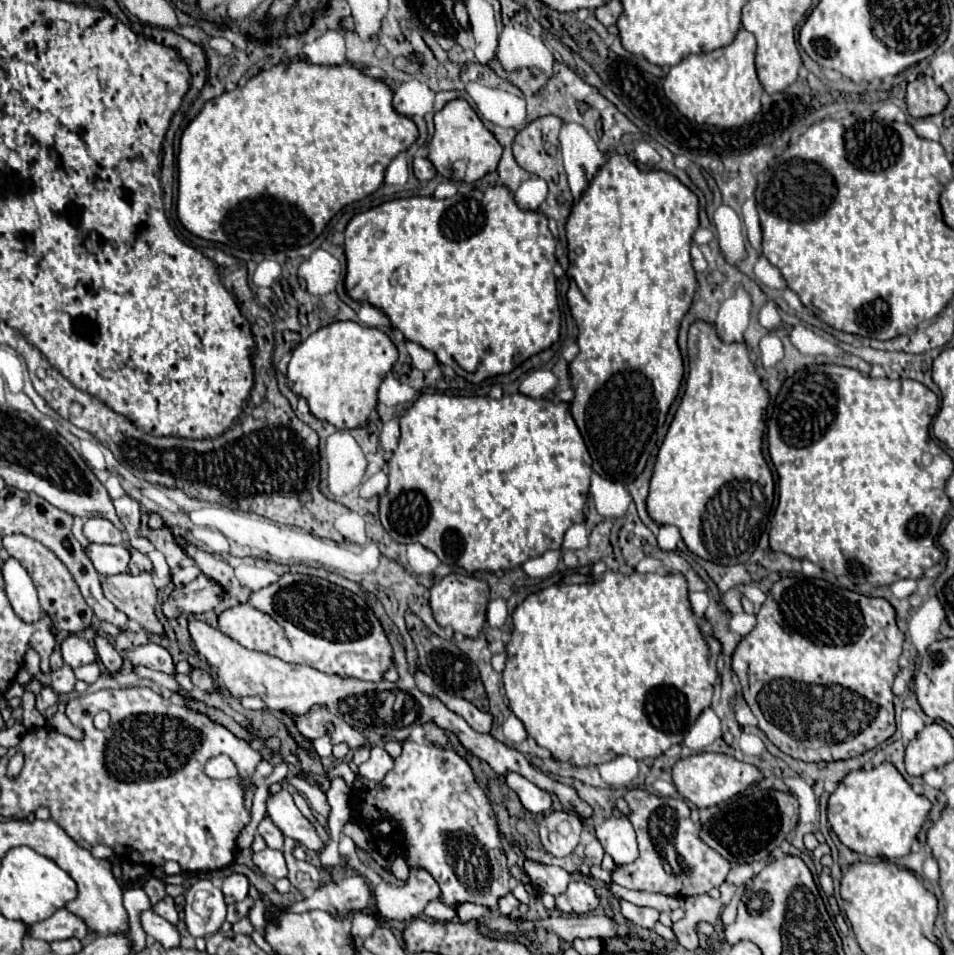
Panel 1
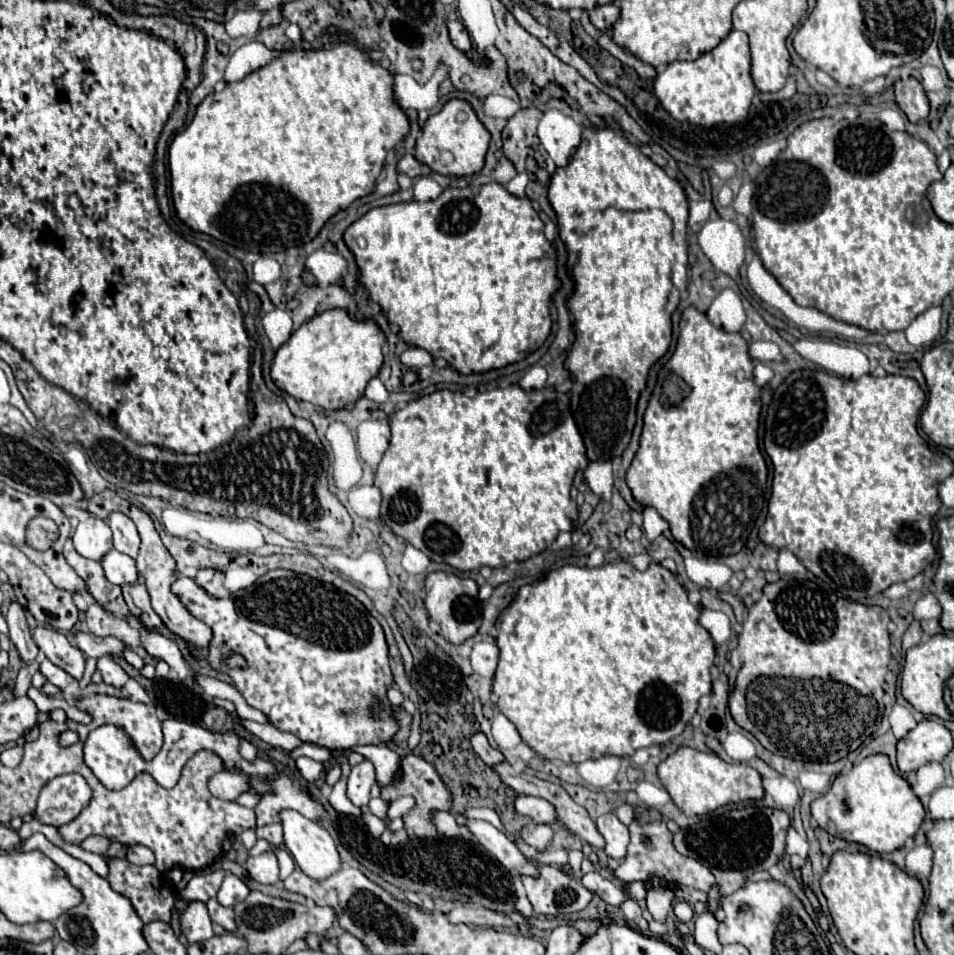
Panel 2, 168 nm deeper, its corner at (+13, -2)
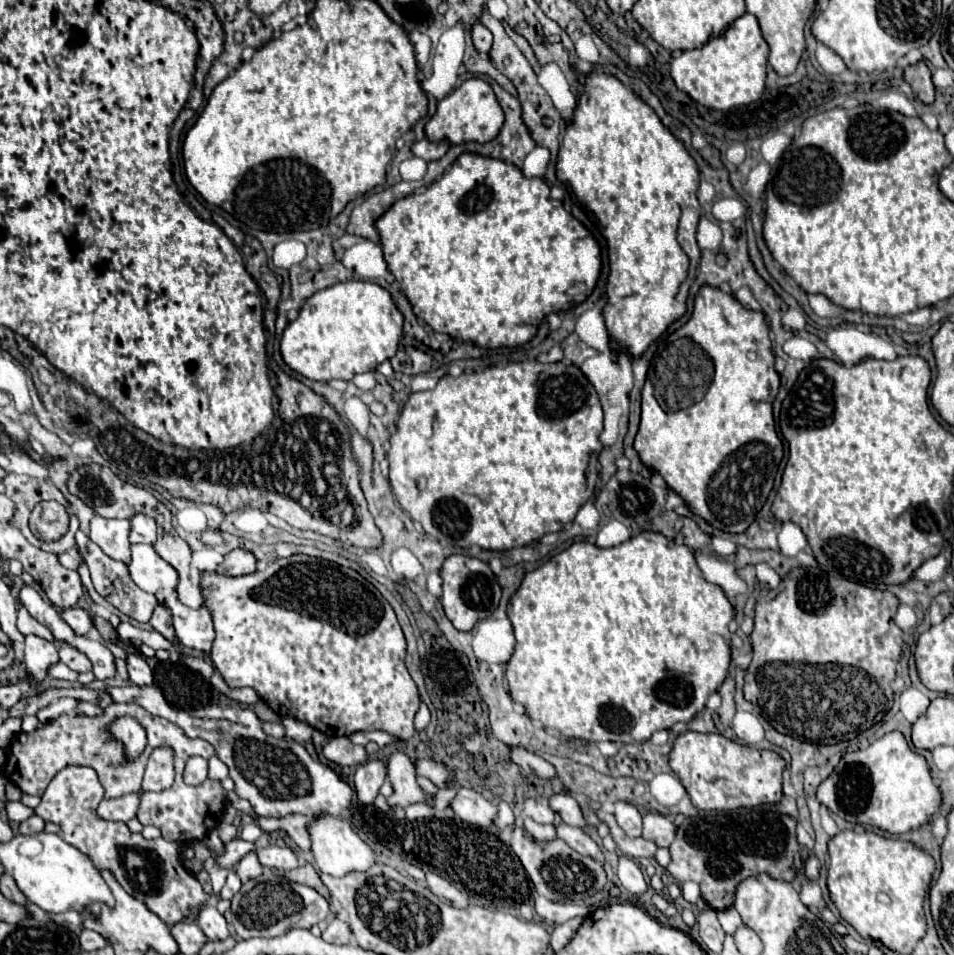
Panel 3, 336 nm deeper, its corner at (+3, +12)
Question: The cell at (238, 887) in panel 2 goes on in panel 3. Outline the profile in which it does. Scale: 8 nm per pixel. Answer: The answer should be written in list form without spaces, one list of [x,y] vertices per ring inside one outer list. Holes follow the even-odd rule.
[[[249,852],[237,864],[237,876],[241,878],[241,882],[247,882],[247,880],[253,880],[253,878],[261,876],[261,872],[263,872],[263,866],[257,860],[257,852]]]

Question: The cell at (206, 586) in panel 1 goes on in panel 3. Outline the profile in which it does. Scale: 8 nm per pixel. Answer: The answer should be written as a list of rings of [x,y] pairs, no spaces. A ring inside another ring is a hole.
[[[237,548],[229,554],[225,554],[225,560],[219,564],[217,572],[219,574],[227,574],[227,576],[243,576],[243,574],[251,574],[257,570],[257,558],[253,552]]]

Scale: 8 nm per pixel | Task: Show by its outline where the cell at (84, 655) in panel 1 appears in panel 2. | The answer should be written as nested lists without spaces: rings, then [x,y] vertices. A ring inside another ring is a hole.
[[[35,628],[33,640],[39,646],[39,650],[59,668],[63,668],[67,674],[71,674],[75,680],[83,676],[85,670],[85,656],[83,652],[73,646],[65,634],[57,632],[55,628]]]

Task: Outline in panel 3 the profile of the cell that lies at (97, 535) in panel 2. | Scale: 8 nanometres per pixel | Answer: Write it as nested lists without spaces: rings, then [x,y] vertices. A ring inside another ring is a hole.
[[[95,516],[91,520],[89,538],[113,560],[129,564],[129,520],[107,520]]]

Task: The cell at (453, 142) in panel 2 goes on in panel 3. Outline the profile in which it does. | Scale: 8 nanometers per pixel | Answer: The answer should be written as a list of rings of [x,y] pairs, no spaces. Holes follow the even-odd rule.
[[[469,78],[437,104],[437,112],[427,122],[425,134],[431,142],[439,140],[449,140],[451,144],[463,144],[469,140],[489,142],[497,136],[501,124],[503,124],[503,110],[495,98],[493,88],[481,78]]]

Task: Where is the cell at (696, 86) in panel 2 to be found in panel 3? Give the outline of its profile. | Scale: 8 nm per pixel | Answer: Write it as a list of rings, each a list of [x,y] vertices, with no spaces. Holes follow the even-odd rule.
[[[743,14],[723,36],[711,38],[703,48],[677,52],[671,60],[671,76],[677,88],[687,92],[695,102],[727,110],[761,98],[767,78],[767,56],[769,46],[761,36],[757,18],[753,14]]]

